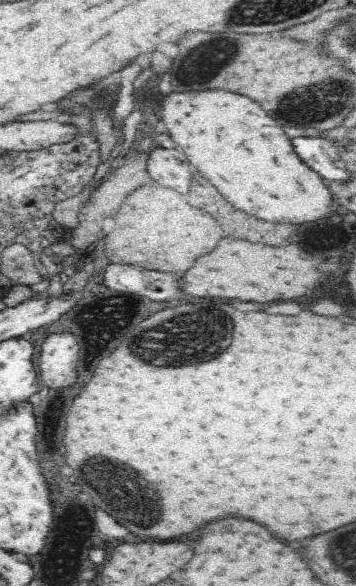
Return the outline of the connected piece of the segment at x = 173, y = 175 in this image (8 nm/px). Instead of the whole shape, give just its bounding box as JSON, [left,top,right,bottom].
[147,149,193,193]

